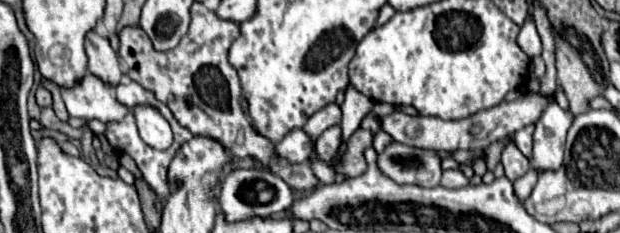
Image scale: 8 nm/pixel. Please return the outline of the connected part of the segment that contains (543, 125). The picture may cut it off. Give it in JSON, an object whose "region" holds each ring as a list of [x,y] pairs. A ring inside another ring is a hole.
{"region":[[[553,102],[545,110],[543,118],[535,124],[535,134],[533,134],[535,142],[533,142],[533,158],[531,158],[533,168],[555,170],[561,166],[565,136],[571,124],[573,124],[573,114],[567,108],[561,108],[557,102]]]}

